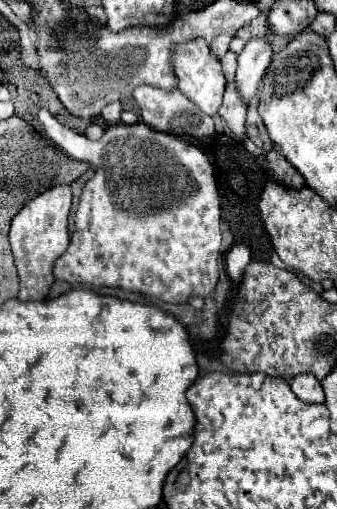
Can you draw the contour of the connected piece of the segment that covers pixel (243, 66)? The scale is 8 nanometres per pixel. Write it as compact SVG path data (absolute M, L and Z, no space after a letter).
M266 36L252 38L238 54L236 84L246 102L250 102L250 98L256 96L256 88L270 64L270 58L272 58L272 42Z

